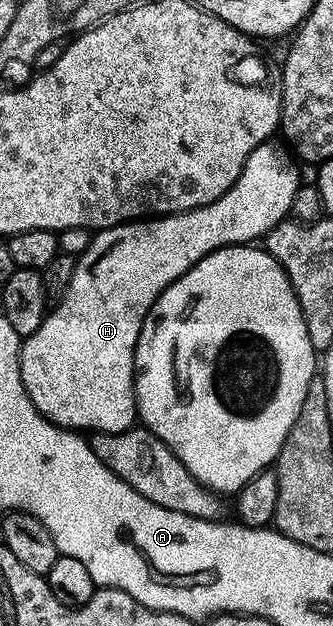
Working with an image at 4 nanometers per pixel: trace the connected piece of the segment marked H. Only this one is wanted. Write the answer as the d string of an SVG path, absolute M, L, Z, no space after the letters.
M276 139L263 141L257 149L250 151L250 155L242 167L242 175L238 175L234 187L230 187L230 191L226 191L226 195L222 195L214 203L203 205L197 209L188 209L185 213L156 215L151 219L137 219L122 225L113 225L110 229L99 230L89 240L86 251L76 258L74 275L70 279L70 287L66 287L63 297L59 298L57 305L60 306L57 309L55 306L45 316L42 327L38 327L38 331L34 331L28 337L23 338L20 346L20 378L26 387L28 397L32 400L34 407L40 414L47 417L48 420L53 421L55 425L63 425L65 429L73 431L85 431L84 429L88 429L87 431L95 431L97 433L121 433L133 428L137 424L136 344L138 343L138 335L144 326L146 315L150 311L150 307L160 298L160 293L166 287L170 287L170 283L177 281L186 271L193 269L203 257L210 255L215 249L224 249L228 245L242 245L255 242L255 237L263 238L275 225L280 224L292 212L294 191L298 191L298 187L302 183L302 177L300 177L299 171L296 170L297 162L294 160L293 154L279 140L277 141Z

